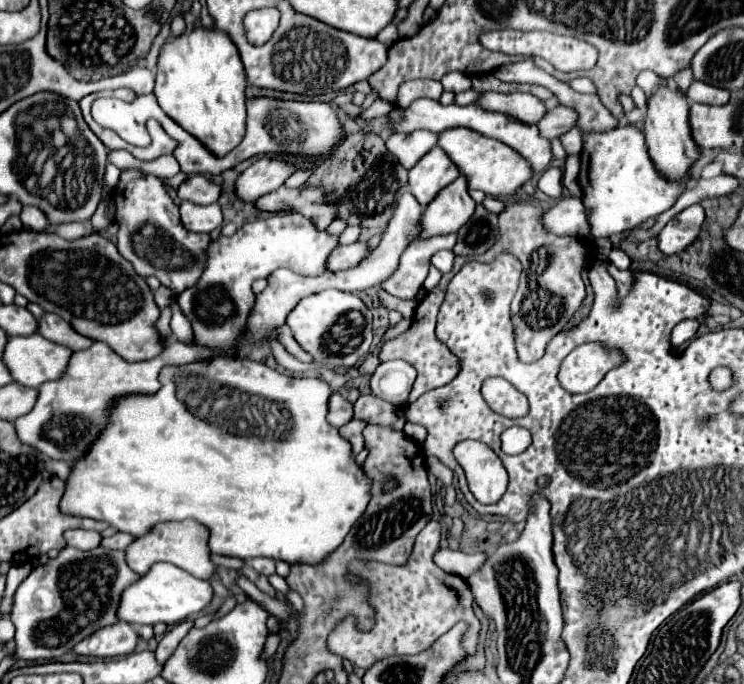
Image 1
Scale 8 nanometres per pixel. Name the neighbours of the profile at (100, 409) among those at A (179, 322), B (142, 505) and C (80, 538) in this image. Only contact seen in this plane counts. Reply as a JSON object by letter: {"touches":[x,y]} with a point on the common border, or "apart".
{"A":{"touches":[182,341]},"B":{"touches":[138,394]},"C":"apart"}

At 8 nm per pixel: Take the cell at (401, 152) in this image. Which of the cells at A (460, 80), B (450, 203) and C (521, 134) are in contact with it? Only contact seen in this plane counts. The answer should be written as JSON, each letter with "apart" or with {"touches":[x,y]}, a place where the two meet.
{"A":"apart","B":"apart","C":{"touches":[417,130]}}

